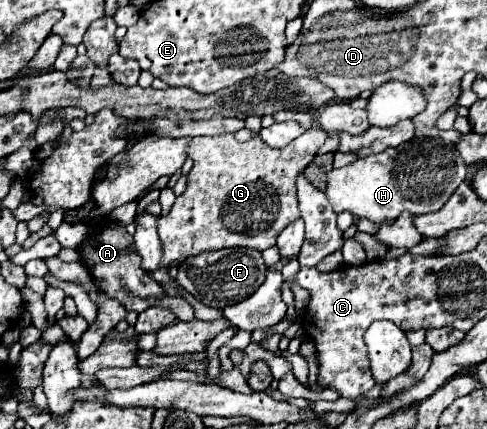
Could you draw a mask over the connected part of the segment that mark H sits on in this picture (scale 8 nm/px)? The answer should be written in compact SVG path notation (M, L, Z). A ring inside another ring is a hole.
M413 137L395 149L357 157L341 169L331 169L327 173L325 195L335 213L349 211L353 217L367 217L373 223L381 223L397 219L403 211L423 215L441 209L465 177L467 167L453 143L439 137Z

